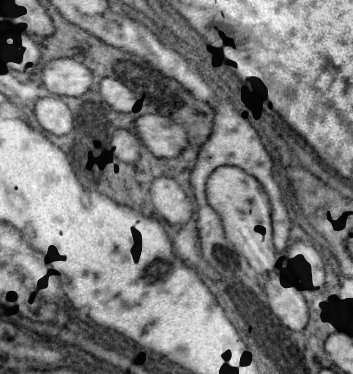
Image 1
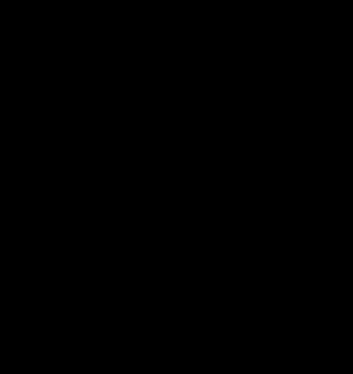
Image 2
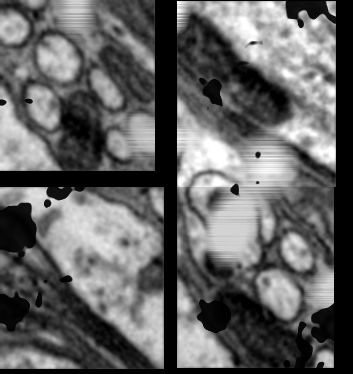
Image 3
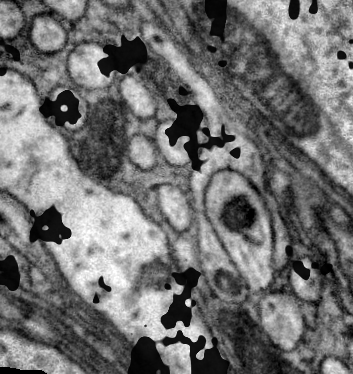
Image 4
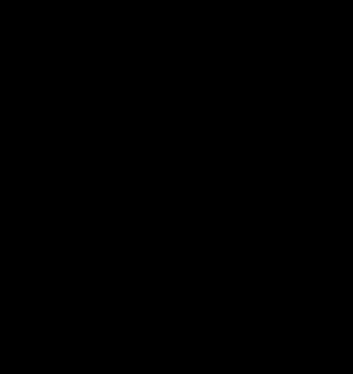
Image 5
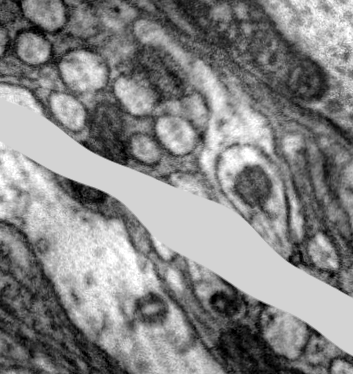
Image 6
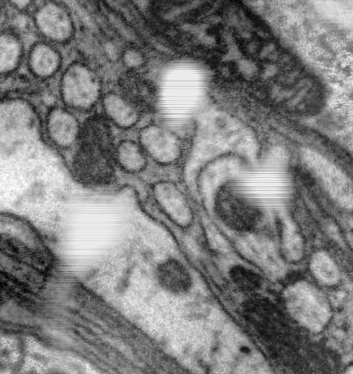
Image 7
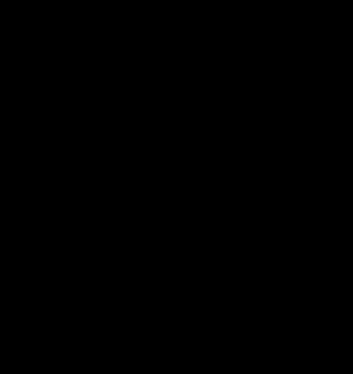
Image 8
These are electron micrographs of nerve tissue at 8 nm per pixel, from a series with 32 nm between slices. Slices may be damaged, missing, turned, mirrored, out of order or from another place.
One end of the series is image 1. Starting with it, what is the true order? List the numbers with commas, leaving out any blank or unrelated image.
1, 3, 4, 6, 7

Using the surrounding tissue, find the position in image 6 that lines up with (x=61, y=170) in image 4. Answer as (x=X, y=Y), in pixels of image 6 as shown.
(x=52, y=199)

